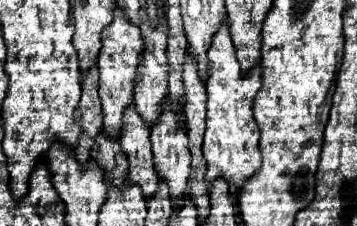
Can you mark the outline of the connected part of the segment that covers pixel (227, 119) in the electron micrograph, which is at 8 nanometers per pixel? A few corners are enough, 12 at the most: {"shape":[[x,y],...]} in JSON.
{"shape":[[229,20],[207,52],[207,184],[261,166],[253,100]]}

